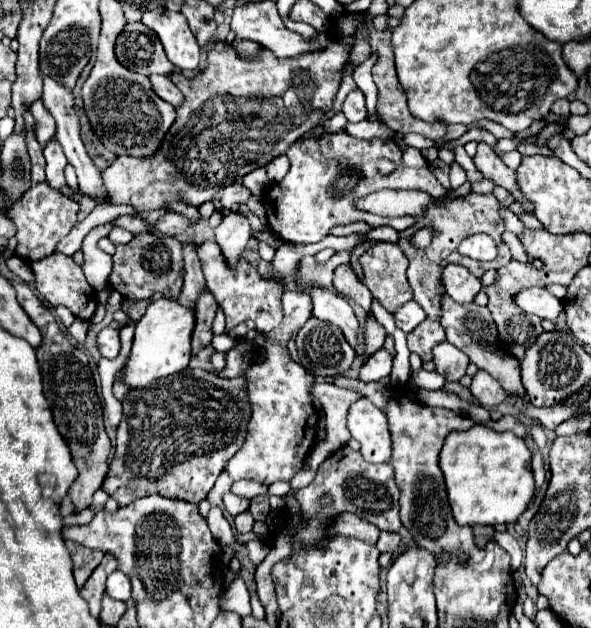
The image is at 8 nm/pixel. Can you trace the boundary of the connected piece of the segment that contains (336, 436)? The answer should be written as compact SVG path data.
M314 384L312 388L312 396L314 400L320 400L324 406L324 420L326 420L326 440L320 442L320 446L316 446L308 458L308 468L298 472L290 484L292 488L302 488L308 486L308 482L314 478L314 472L318 470L318 466L332 456L340 446L348 444L348 440L352 438L346 426L346 414L352 402L356 402L360 398L360 392L350 390L350 388L340 388L336 384Z

